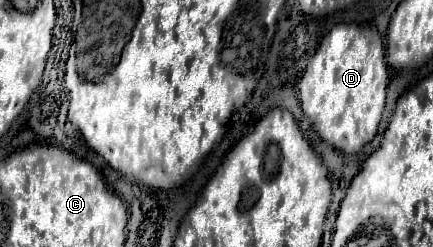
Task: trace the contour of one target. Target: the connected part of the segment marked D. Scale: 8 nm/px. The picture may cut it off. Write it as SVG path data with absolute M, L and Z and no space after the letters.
M337 24L311 56L299 82L299 100L313 130L335 150L357 156L379 128L387 96L385 50L377 30L357 24Z

